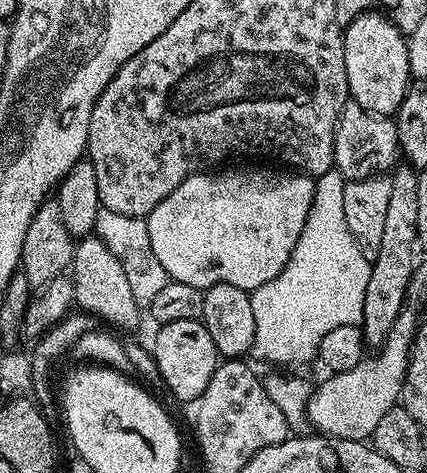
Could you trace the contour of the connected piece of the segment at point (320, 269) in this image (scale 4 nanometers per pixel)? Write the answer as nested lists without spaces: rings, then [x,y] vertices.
[[[336,169],[319,175],[310,216],[303,226],[294,252],[282,272],[251,291],[251,308],[254,311],[255,340],[250,351],[251,357],[274,364],[304,364],[319,355],[324,336],[333,328],[357,326],[363,321],[362,307],[366,298],[367,281],[370,280],[371,259],[363,256],[357,241],[347,227],[343,211],[345,178]]]

